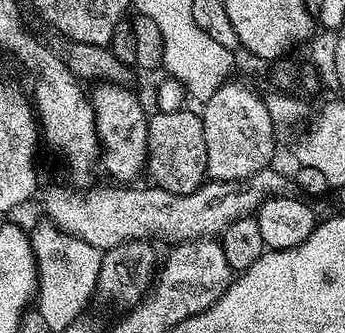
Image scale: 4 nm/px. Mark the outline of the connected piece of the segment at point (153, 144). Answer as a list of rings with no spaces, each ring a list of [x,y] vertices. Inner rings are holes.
[[[189,108],[177,111],[155,112],[147,123],[147,165],[150,181],[165,188],[165,192],[188,194],[202,186],[207,178],[207,157],[205,156],[205,132],[203,119]]]

